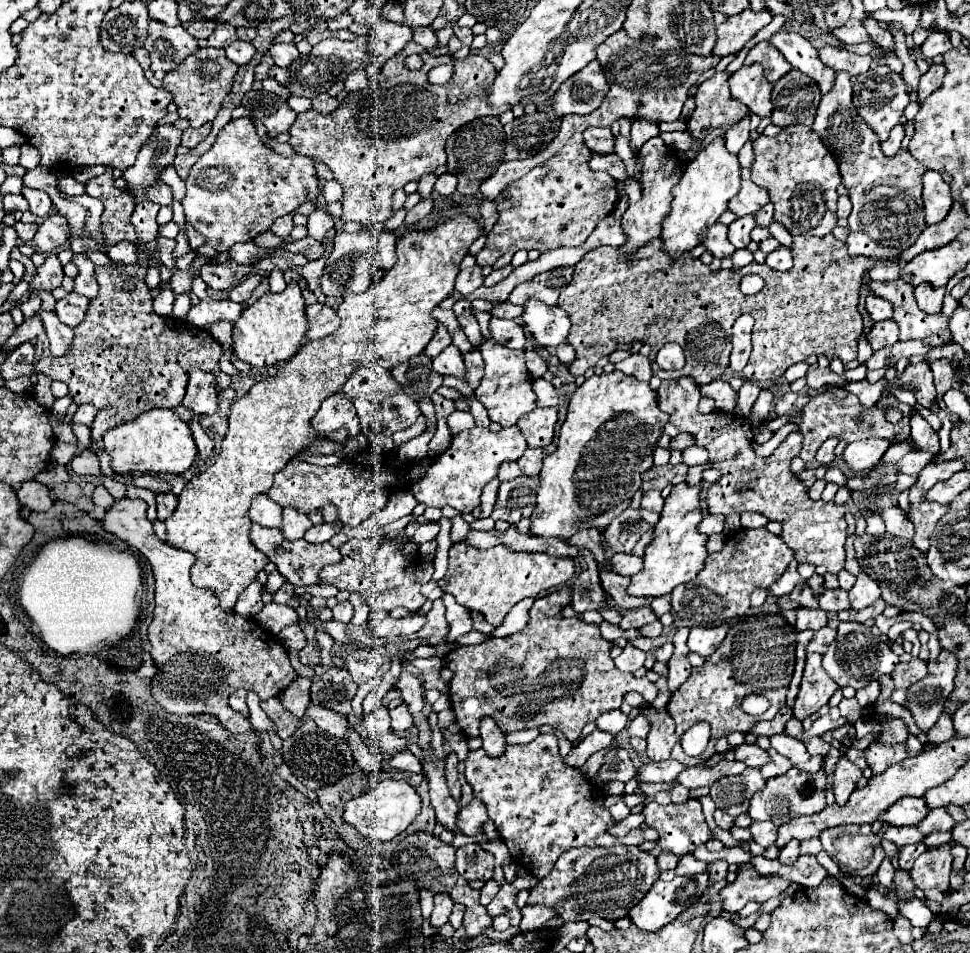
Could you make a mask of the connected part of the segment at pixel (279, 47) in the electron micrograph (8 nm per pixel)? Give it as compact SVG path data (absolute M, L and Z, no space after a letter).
M291 42L289 44L273 44L269 54L275 60L275 64L281 68L289 68L291 62L299 58L299 52L297 52L295 44L291 44Z

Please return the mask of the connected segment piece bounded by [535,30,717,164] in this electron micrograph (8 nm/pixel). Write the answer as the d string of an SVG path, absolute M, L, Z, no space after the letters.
M619 30L611 34L599 48L597 48L597 60L603 66L603 72L609 82L609 92L603 100L603 104L591 112L589 116L563 116L561 128L543 150L539 150L535 156L541 156L541 164L546 162L553 154L557 154L565 142L575 134L583 132L589 126L611 126L615 120L627 116L627 118L645 118L651 122L661 120L677 120L681 114L681 108L687 100L687 92L693 84L697 84L699 76L713 68L717 64L717 56L703 58L689 54L685 50L657 50L649 44L637 42L625 34L625 30Z

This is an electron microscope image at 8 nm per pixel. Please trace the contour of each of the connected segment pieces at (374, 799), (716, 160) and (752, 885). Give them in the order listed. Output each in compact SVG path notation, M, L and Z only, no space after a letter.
M383 780L373 790L349 800L345 804L343 820L347 824L355 826L359 830L359 834L363 834L371 840L389 842L395 836L399 836L401 832L405 832L415 822L419 812L421 812L421 798L411 784L407 784L405 780Z
M715 138L703 152L695 156L693 162L689 162L681 182L673 188L673 202L671 212L663 222L661 250L671 256L671 260L677 260L681 254L691 252L695 246L699 246L719 216L727 210L729 200L739 192L741 188L741 166L735 154L727 152L725 140Z
M747 870L737 876L733 884L727 884L721 890L723 910L737 914L747 902L767 902L769 898L777 898L791 886L791 880L783 880L779 876L761 876L757 870Z

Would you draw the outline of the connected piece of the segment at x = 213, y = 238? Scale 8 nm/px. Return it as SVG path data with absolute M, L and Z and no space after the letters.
M249 118L231 120L217 134L215 144L205 152L193 166L187 178L187 194L181 200L185 208L187 222L207 238L207 244L217 252L229 252L237 242L249 242L261 232L267 232L269 226L285 214L293 214L303 202L315 202L319 196L319 180L315 176L315 162L307 156L279 156L257 136L257 130Z

